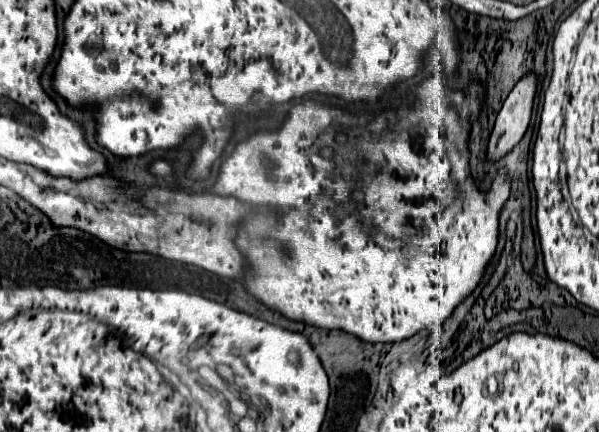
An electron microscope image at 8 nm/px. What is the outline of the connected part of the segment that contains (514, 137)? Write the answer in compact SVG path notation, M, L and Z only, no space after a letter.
M528 72L508 94L502 110L496 116L496 124L488 142L488 160L502 158L522 140L532 118L536 88L538 76L534 72Z

